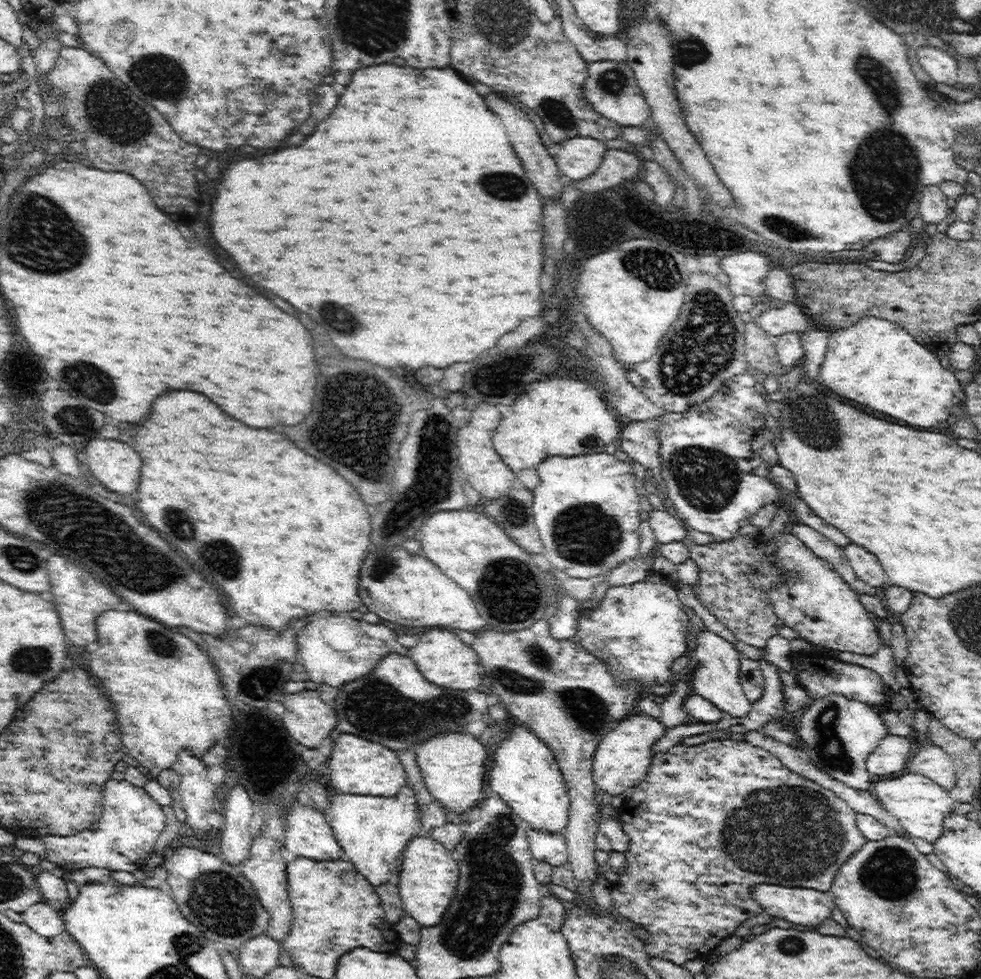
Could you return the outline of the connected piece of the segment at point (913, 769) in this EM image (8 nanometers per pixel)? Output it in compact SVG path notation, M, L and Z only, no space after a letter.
M932 742L922 743L918 753L910 757L906 772L923 774L946 790L956 784L956 771L951 756Z

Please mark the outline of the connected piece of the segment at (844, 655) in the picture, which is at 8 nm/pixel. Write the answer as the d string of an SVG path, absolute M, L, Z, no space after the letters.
M883 642L880 650L872 656L858 653L854 654L854 652L837 651L841 661L857 664L858 666L873 670L873 672L876 672L877 675L884 680L884 683L892 693L900 692L902 686L898 683L898 679L896 679L895 662L889 644L886 645L886 643Z

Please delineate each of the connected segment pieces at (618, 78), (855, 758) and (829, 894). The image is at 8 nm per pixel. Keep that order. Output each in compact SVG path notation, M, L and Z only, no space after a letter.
M597 61L588 64L589 76L584 83L584 97L598 114L622 127L642 127L650 122L651 110L628 62Z
M831 694L815 700L792 724L810 761L818 770L852 788L872 789L874 783L870 782L865 762L888 734L888 726L882 721L880 713L858 700Z
M755 884L751 888L752 898L761 906L761 910L780 920L790 920L794 924L804 924L804 926L818 926L826 918L832 916L832 908L835 904L835 896L831 890L817 891L813 888L785 887L775 884Z

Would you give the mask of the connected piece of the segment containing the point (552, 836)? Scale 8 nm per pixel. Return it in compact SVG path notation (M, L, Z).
M529 828L527 837L533 861L546 861L552 866L567 865L567 845L562 835Z

